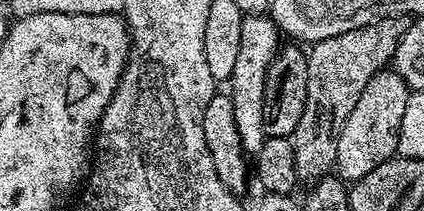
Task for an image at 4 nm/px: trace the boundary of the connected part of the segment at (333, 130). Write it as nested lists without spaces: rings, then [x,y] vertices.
[[[402,16],[381,18],[364,28],[340,32],[340,36],[328,36],[328,40],[320,40],[309,47],[306,55],[308,100],[304,100],[304,116],[300,116],[300,124],[296,124],[292,139],[296,152],[296,172],[303,183],[310,184],[327,177],[335,169],[340,128],[344,128],[348,112],[356,108],[360,92],[368,88],[368,80],[391,65],[407,25],[407,19]]]

